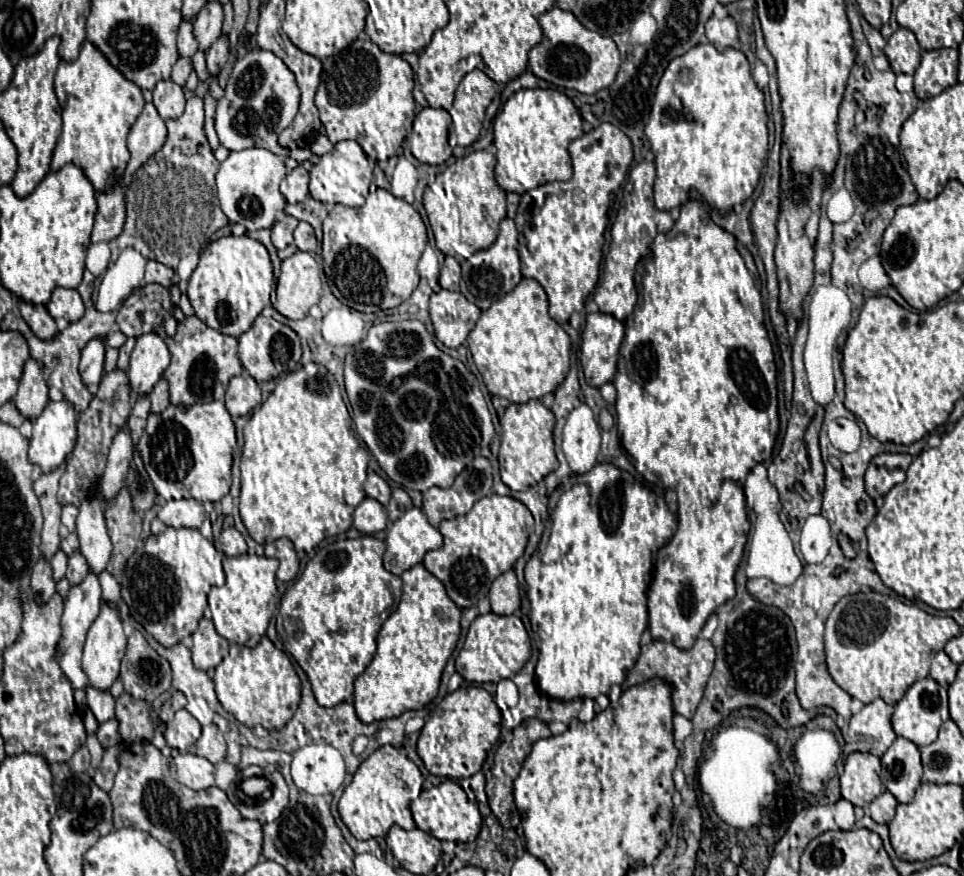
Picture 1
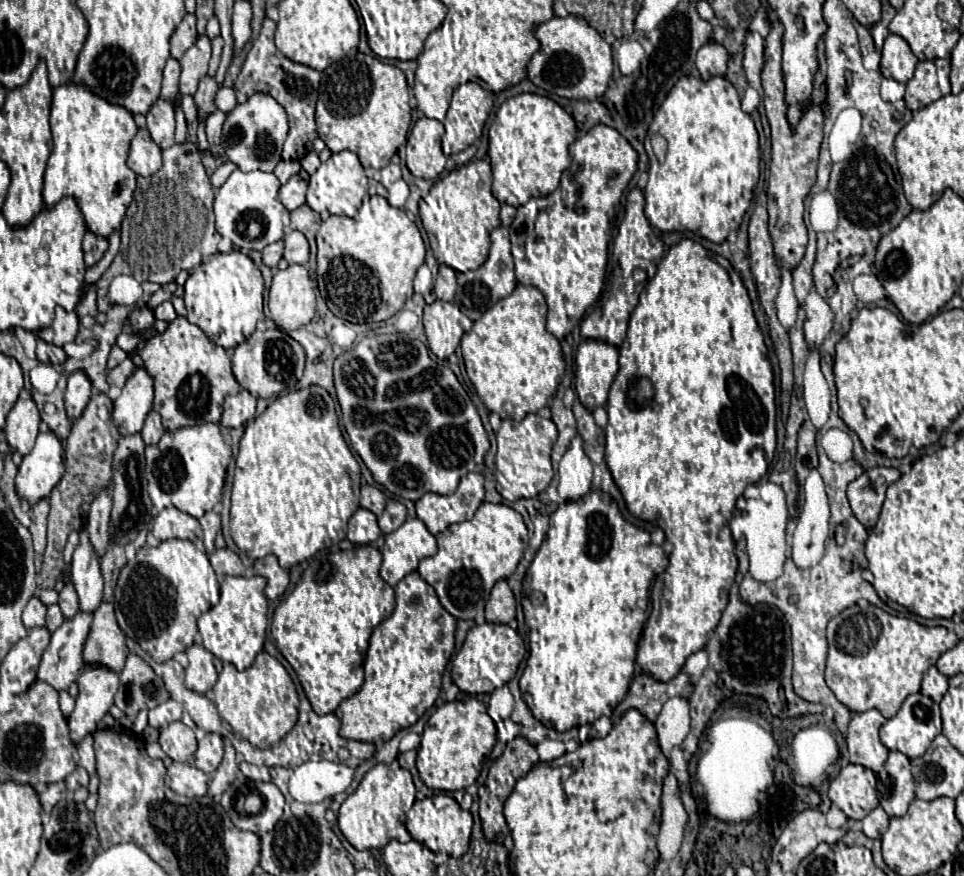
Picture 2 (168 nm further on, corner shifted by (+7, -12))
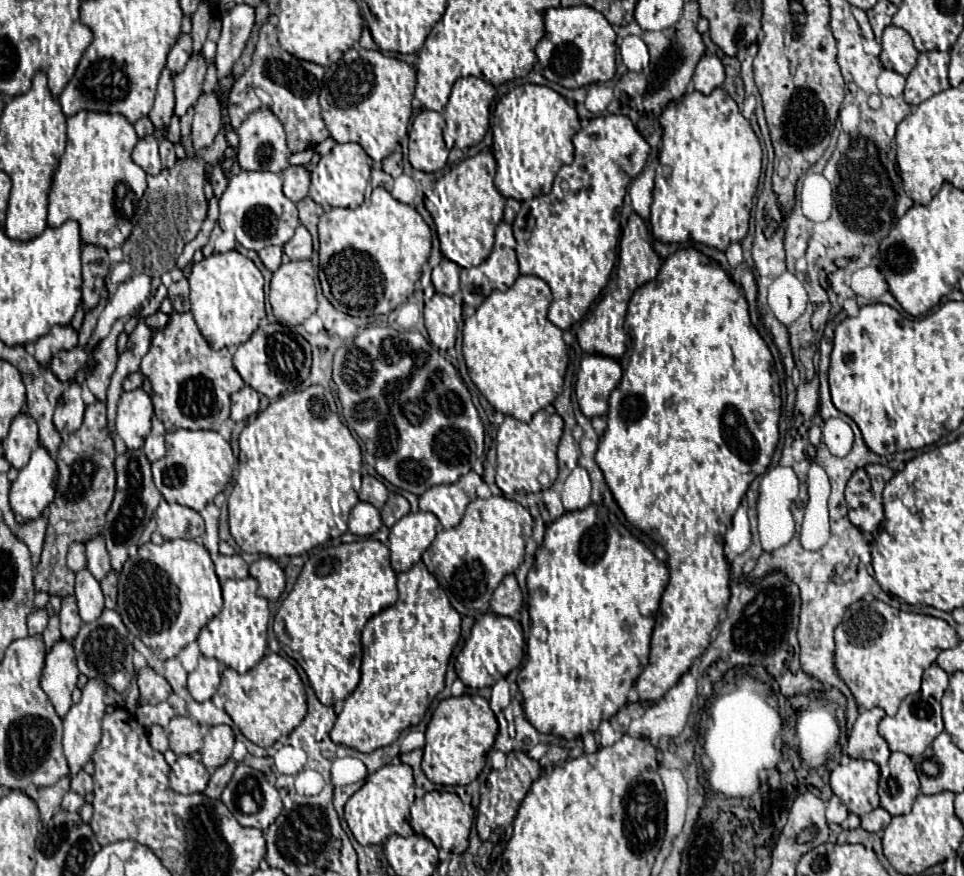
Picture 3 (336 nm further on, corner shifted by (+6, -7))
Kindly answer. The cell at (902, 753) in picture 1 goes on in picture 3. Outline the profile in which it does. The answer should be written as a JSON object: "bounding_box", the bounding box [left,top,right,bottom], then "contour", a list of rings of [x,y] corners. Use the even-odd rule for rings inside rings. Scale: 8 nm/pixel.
{"bounding_box":[879,752,919,816],"contour":[[[893,752],[889,758],[889,778],[879,780],[881,808],[885,808],[891,816],[909,814],[917,794],[919,778],[911,758],[903,752]]]}

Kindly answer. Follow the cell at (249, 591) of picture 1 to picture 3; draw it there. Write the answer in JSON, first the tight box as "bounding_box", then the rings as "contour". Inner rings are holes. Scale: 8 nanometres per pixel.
{"bounding_box":[197,578,271,674],"contour":[[[243,578],[243,580],[227,580],[223,584],[223,610],[201,628],[197,644],[201,654],[207,658],[215,658],[227,668],[245,674],[251,670],[267,652],[267,631],[271,614],[267,600],[257,596],[257,580]]]}

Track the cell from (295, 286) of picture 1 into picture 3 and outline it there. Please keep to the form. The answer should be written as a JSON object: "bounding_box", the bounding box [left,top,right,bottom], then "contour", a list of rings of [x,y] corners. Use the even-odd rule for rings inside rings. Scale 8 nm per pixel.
{"bounding_box":[269,260,317,324],"contour":[[[297,260],[281,264],[279,270],[273,272],[269,300],[281,324],[303,324],[317,310],[311,262]]]}

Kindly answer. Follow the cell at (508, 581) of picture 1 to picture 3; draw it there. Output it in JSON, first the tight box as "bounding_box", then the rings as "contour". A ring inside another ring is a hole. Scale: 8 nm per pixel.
{"bounding_box":[489,574,523,616],"contour":[[[513,574],[503,578],[503,582],[493,592],[489,606],[491,606],[491,612],[501,616],[515,616],[519,612],[519,608],[523,606],[523,594]]]}

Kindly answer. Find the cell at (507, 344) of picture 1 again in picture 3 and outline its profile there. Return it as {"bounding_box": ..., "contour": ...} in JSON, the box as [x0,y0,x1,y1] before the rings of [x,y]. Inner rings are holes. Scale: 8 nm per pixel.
{"bounding_box":[462,276,569,422],"contour":[[[519,276],[509,290],[493,290],[463,328],[462,352],[473,384],[495,410],[521,422],[553,404],[563,390],[569,356],[561,328],[547,318],[549,304],[551,290],[541,278]]]}

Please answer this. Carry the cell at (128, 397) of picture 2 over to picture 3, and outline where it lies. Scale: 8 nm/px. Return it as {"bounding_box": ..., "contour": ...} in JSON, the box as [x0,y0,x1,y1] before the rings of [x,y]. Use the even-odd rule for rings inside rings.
{"bounding_box":[117,390,153,450],"contour":[[[145,390],[125,392],[117,408],[117,434],[129,450],[139,450],[151,430],[153,404]]]}

